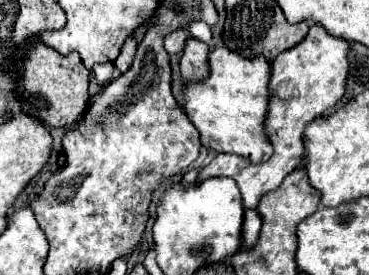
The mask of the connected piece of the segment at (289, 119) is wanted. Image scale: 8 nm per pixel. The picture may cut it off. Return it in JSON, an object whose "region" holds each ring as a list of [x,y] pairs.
{"region":[[[313,24],[307,36],[299,42],[299,46],[281,52],[273,60],[273,74],[271,74],[271,104],[267,112],[267,134],[273,142],[273,156],[265,164],[253,164],[245,158],[235,154],[217,154],[211,164],[207,164],[199,180],[211,176],[229,176],[237,182],[243,206],[257,208],[257,202],[263,194],[275,190],[287,174],[291,174],[297,166],[305,160],[305,138],[303,132],[309,122],[323,116],[329,108],[333,108],[341,96],[345,94],[345,84],[349,76],[349,52],[351,44],[347,40],[335,38],[321,24]]]}

